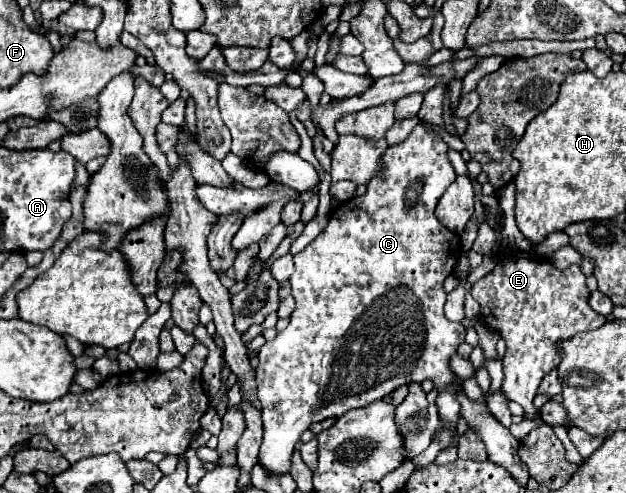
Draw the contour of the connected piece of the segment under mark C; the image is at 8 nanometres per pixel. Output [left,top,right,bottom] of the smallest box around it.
[256,123,466,475]

